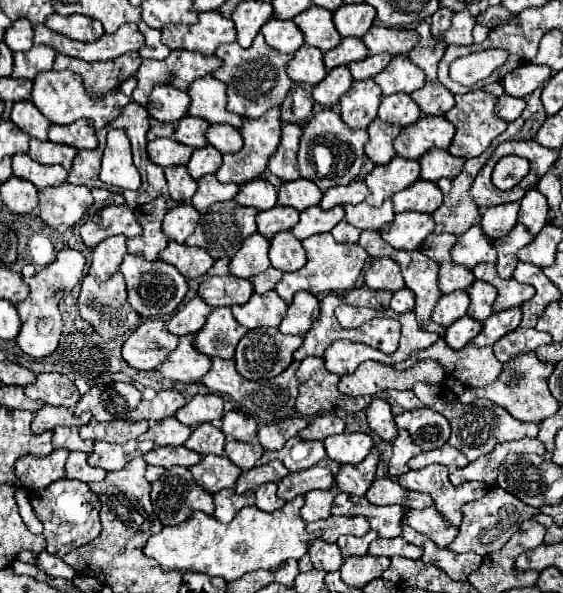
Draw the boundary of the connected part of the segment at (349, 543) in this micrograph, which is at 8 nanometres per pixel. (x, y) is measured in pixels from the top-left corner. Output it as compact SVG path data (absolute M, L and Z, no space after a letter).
M370 530L368 534L360 536L360 538L356 538L356 536L340 536L336 544L340 546L344 558L348 558L348 556L362 556L362 554L368 552L370 542L376 540L376 538L378 538L378 534L374 530Z

